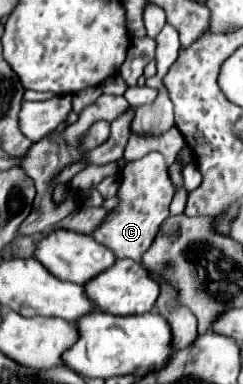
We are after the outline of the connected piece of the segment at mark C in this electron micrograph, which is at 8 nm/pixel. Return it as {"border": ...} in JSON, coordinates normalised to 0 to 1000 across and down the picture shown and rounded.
{"border":[[[609,396],[593,411],[527,422],[502,443],[502,484],[486,495],[494,536],[461,547],[412,599],[379,609],[387,625],[461,651],[477,677],[535,672],[584,688],[584,661],[626,635],[626,620],[642,620],[642,599],[658,594],[658,583],[691,568],[708,510],[708,474],[691,464],[691,438],[658,396]]]}

